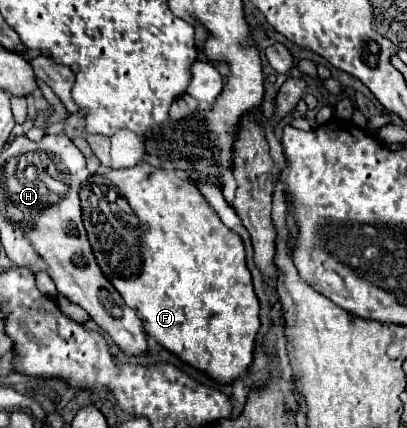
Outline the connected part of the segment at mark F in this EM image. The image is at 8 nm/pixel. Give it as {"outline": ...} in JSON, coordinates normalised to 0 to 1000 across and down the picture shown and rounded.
{"outline":[[[354,376],[354,381],[344,381],[324,395],[270,400],[265,409],[226,409],[197,446],[197,470],[201,470],[206,530],[216,540],[216,558],[221,558],[226,586],[236,596],[236,610],[241,610],[246,629],[256,633],[256,643],[265,647],[265,657],[300,689],[305,708],[339,731],[339,741],[349,745],[354,773],[369,787],[378,787],[403,815],[413,815],[418,825],[442,834],[452,848],[462,848],[467,857],[477,857],[486,867],[501,867],[516,886],[526,886],[545,900],[595,886],[609,871],[609,862],[624,843],[624,806],[629,806],[629,783],[634,783],[634,769],[639,769],[639,741],[634,741],[639,708],[634,708],[634,694],[629,694],[624,671],[619,671],[614,633],[604,624],[604,596],[600,596],[595,558],[541,516],[541,507],[526,498],[526,488],[506,474],[506,465],[486,446],[486,437],[457,428],[447,418],[447,409],[428,395],[418,395],[418,400],[413,395],[383,395],[383,390],[373,390]]]}

